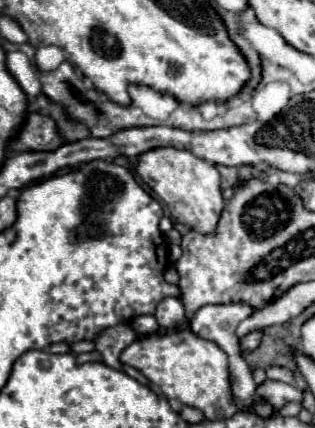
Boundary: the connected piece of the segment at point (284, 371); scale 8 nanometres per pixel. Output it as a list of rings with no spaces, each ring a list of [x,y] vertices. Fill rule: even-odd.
[[[268,366],[268,368],[266,368],[266,376],[268,376],[268,378],[282,380],[282,382],[288,382],[288,384],[292,384],[294,388],[298,388],[294,372],[288,370],[288,368],[282,368],[282,366]]]

